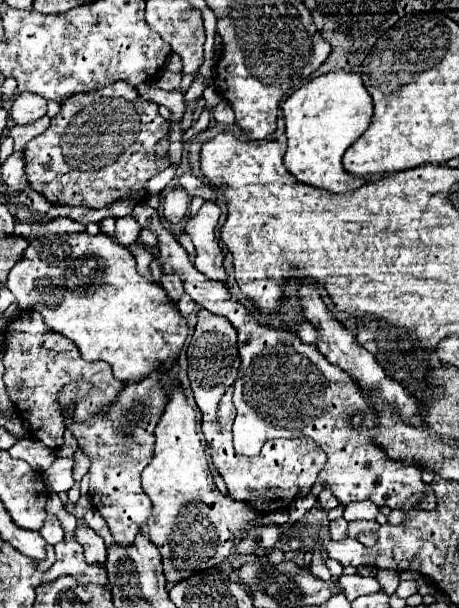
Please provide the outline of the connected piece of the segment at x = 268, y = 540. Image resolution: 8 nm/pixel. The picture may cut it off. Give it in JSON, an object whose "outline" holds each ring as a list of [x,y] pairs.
{"outline":[[[272,525],[270,527],[262,527],[262,531],[258,535],[258,547],[262,551],[272,549],[272,545],[276,545],[276,541],[278,541],[278,535],[280,535],[278,529],[272,529]]]}

